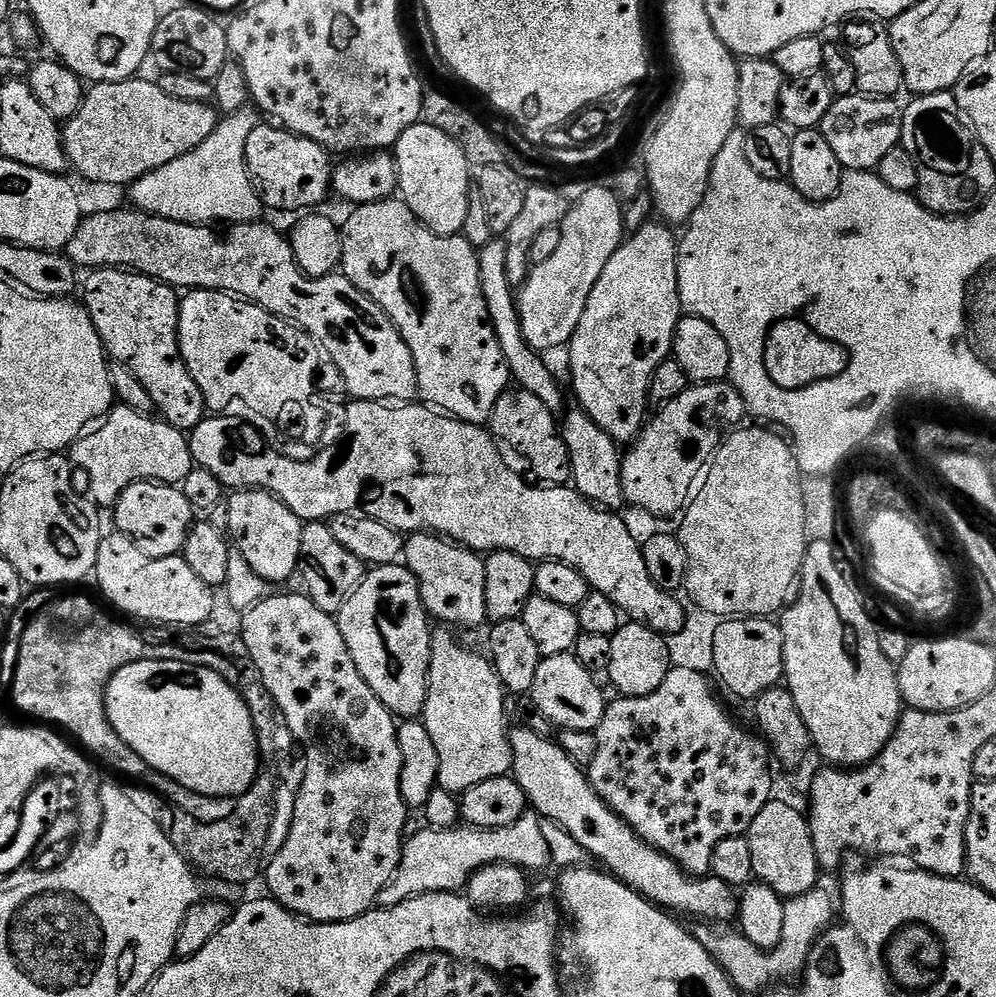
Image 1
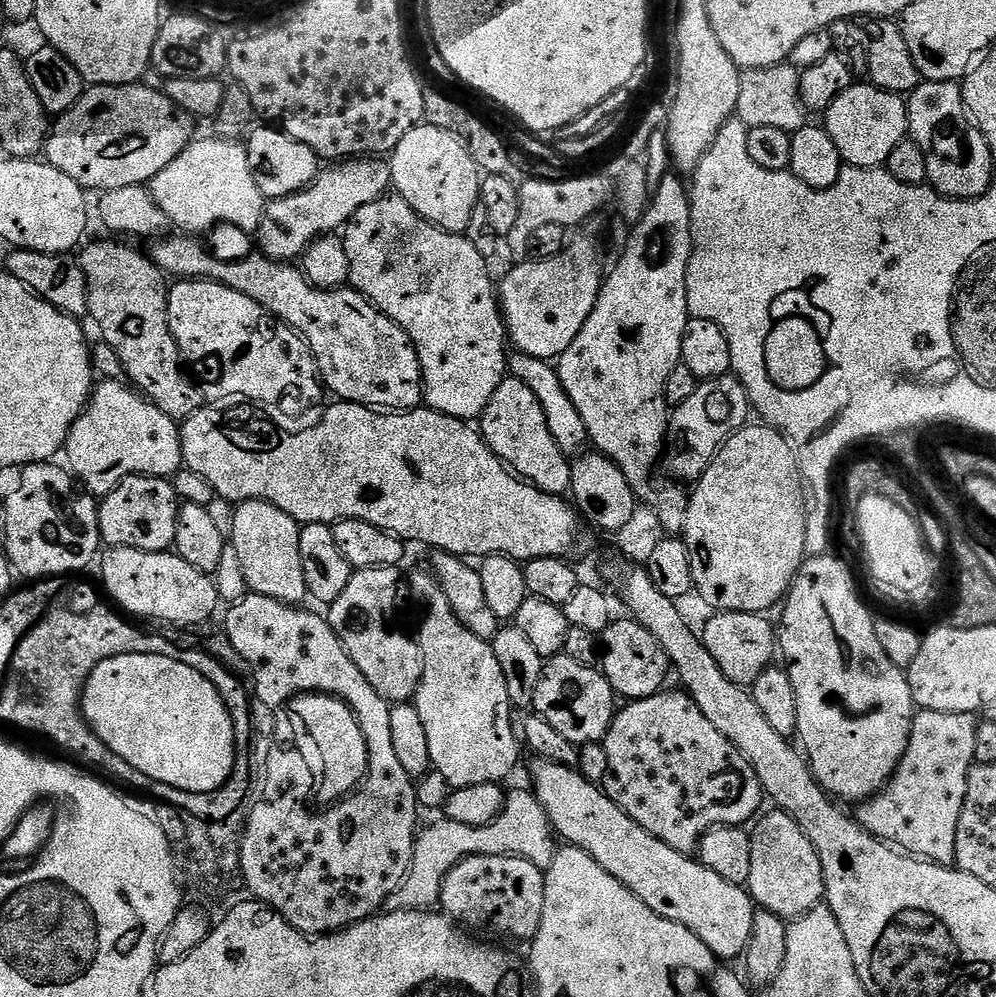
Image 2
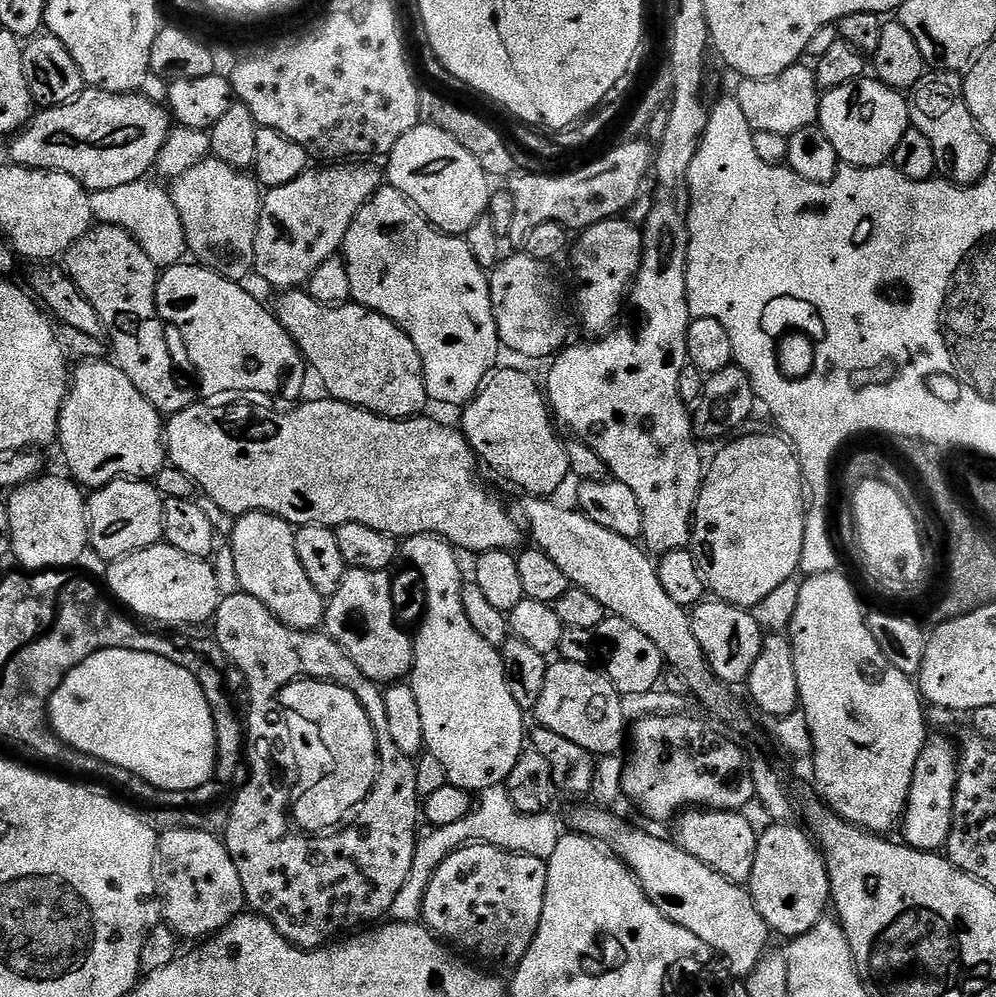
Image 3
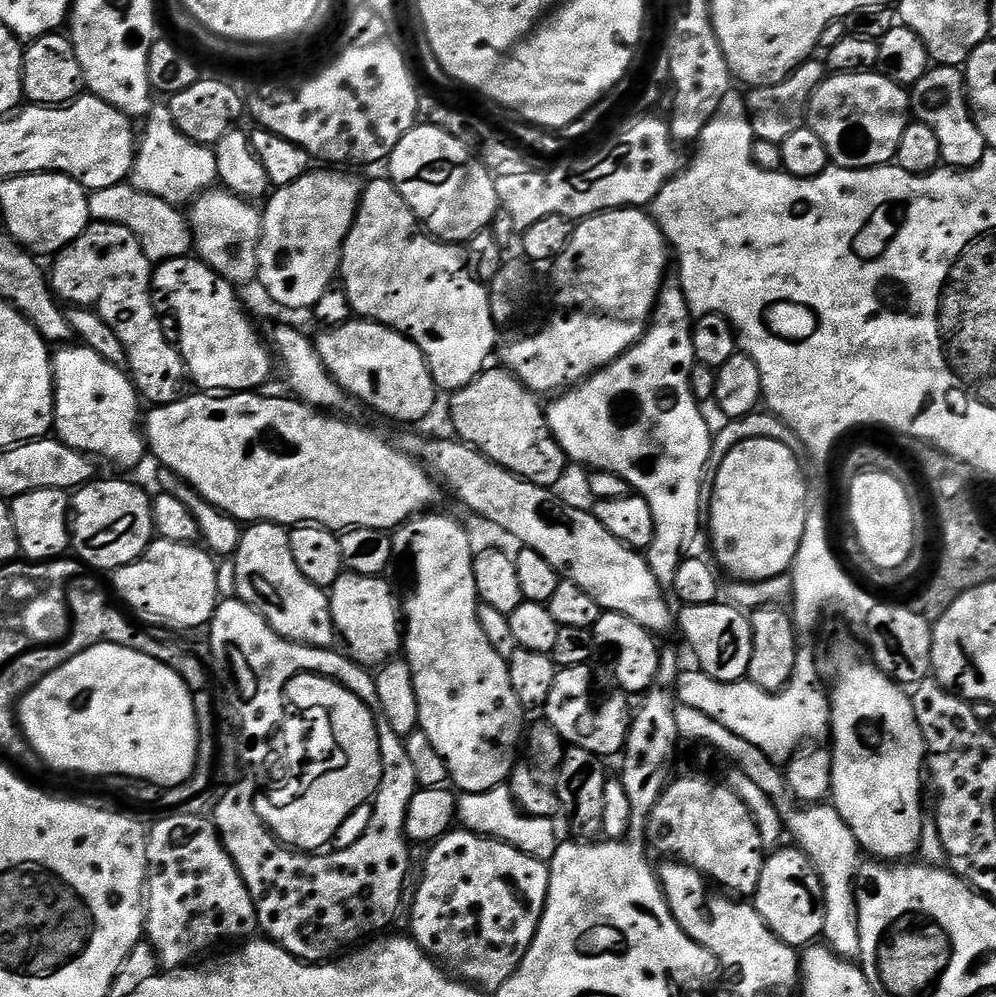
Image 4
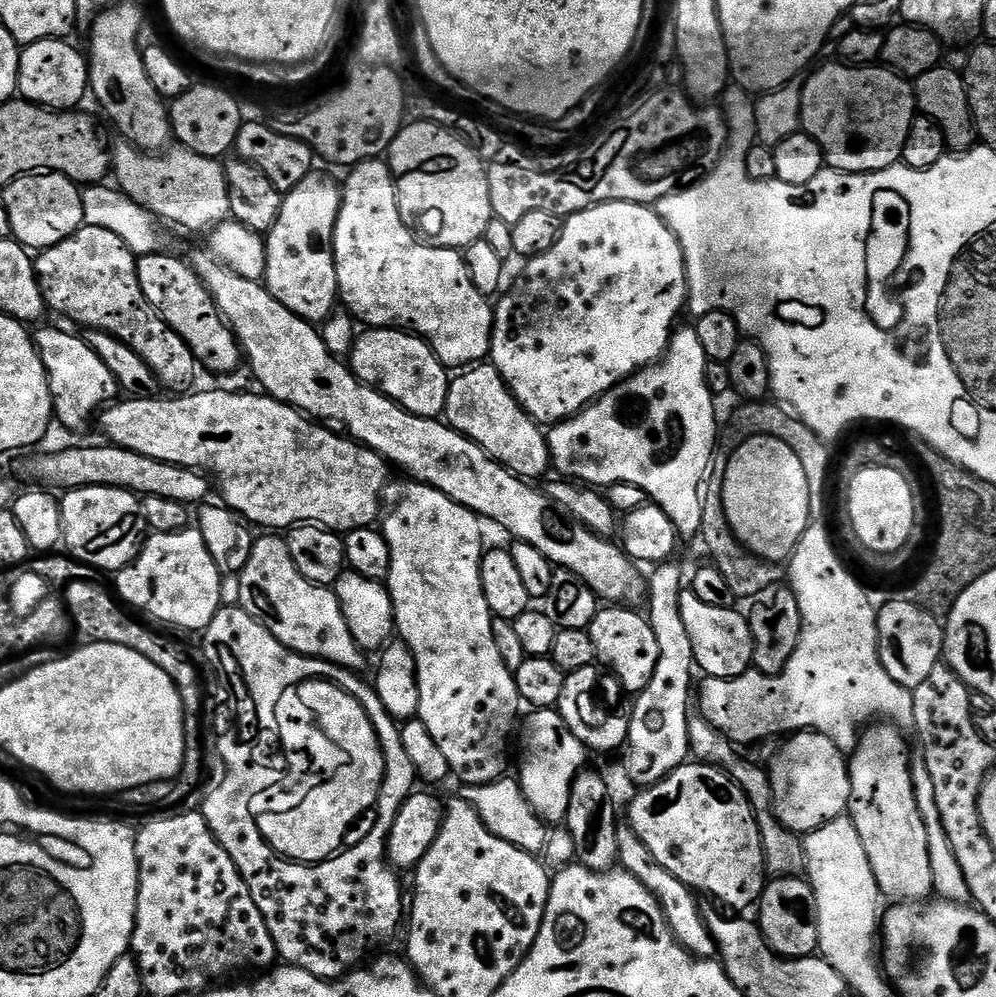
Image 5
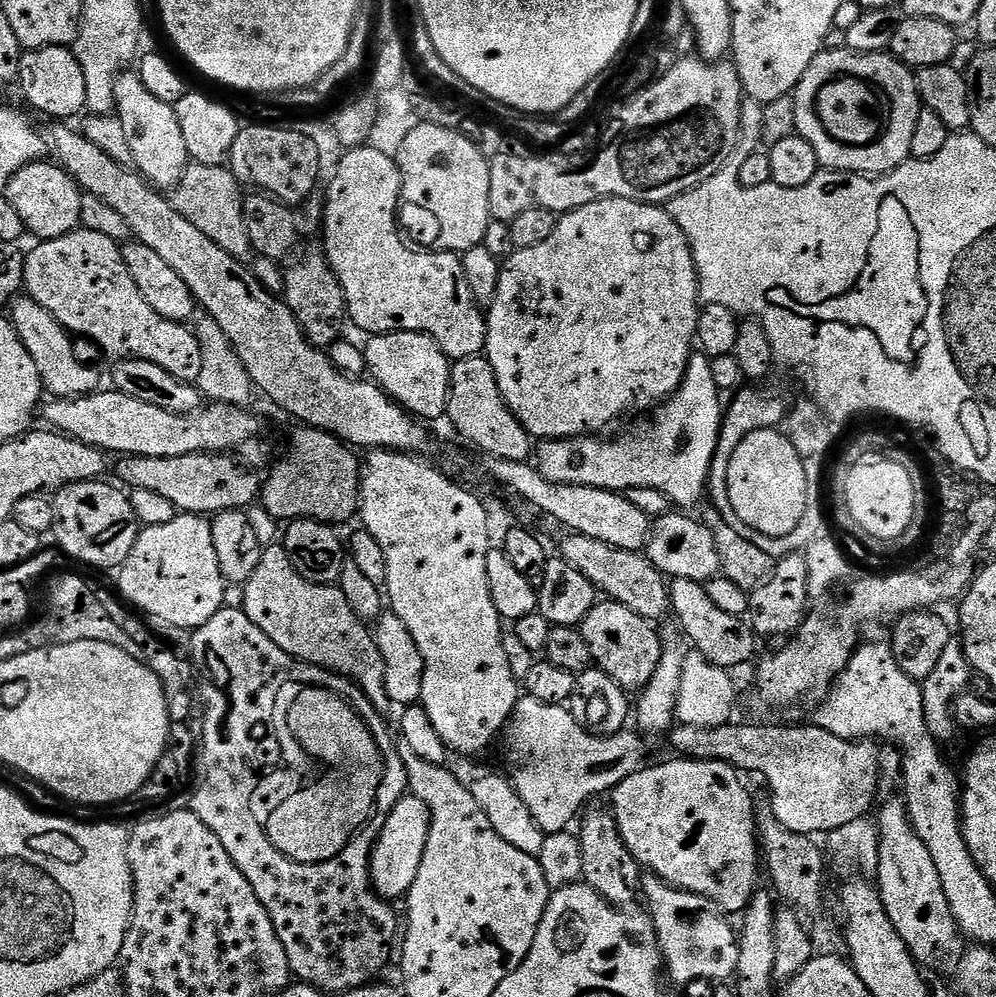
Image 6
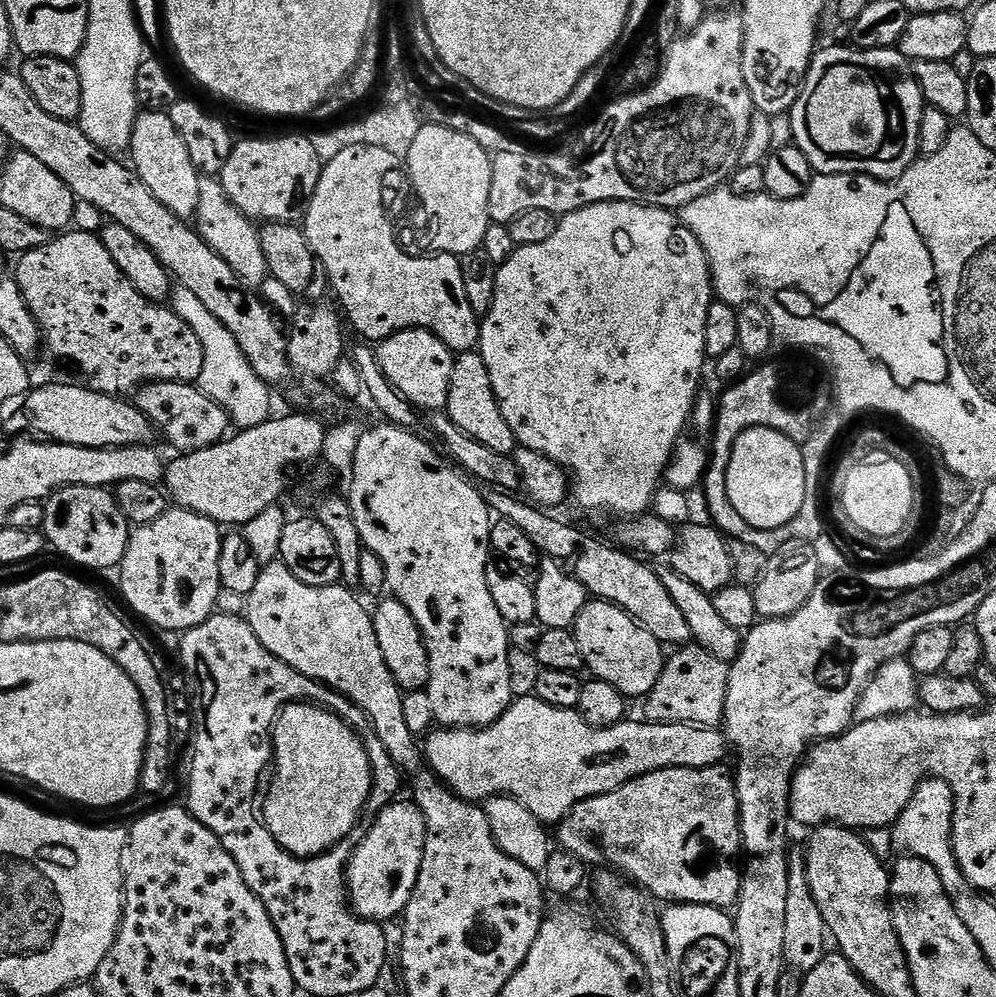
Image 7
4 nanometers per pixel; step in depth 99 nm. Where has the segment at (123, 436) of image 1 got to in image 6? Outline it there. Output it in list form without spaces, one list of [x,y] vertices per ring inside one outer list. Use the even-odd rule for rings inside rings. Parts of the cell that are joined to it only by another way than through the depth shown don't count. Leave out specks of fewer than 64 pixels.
[[[20,294],[11,301],[10,319],[16,328],[18,338],[22,346],[34,358],[34,366],[38,366],[38,374],[43,391],[52,398],[75,398],[77,396],[89,395],[101,387],[100,376],[88,364],[83,364],[76,357],[76,352],[72,349],[73,337],[62,327],[38,302],[34,302],[31,296]]]

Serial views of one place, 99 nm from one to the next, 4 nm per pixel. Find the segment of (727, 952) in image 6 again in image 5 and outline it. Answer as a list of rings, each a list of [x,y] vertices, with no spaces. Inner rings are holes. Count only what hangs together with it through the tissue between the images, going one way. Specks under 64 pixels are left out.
[[[627,822],[618,823],[618,854],[620,855],[619,867],[634,878],[638,878],[638,882],[642,882],[642,886],[646,886],[646,890],[650,890],[650,894],[654,894],[654,898],[662,906],[670,930],[676,935],[676,941],[697,958],[715,957],[718,952],[716,940],[712,937],[708,925],[704,923],[702,908],[696,905],[697,893],[678,878],[674,878],[674,874],[670,874],[666,866],[656,861],[654,854],[646,850],[642,838],[634,834],[631,824]]]

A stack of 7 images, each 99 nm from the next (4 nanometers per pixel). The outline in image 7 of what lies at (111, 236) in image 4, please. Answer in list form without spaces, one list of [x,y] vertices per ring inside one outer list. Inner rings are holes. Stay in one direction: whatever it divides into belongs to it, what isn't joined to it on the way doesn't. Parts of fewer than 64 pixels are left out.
[[[68,230],[57,236],[60,236],[57,240],[56,237],[49,239],[48,243],[38,246],[38,250],[23,253],[19,257],[20,265],[14,272],[14,279],[18,282],[22,298],[30,310],[30,314],[34,314],[36,325],[42,333],[43,347],[48,347],[49,354],[56,360],[65,360],[66,363],[73,364],[85,376],[83,379],[86,381],[87,387],[107,396],[123,397],[125,394],[135,393],[141,384],[146,384],[149,380],[179,380],[182,384],[199,381],[202,374],[202,342],[198,342],[198,334],[194,334],[194,330],[190,330],[190,326],[186,326],[186,322],[182,322],[182,318],[178,318],[178,314],[173,312],[171,307],[154,300],[147,300],[145,296],[138,294],[138,290],[134,290],[134,286],[128,281],[126,274],[122,274],[122,270],[118,270],[118,266],[114,266],[114,258],[110,258],[106,246],[102,246],[97,233]]]

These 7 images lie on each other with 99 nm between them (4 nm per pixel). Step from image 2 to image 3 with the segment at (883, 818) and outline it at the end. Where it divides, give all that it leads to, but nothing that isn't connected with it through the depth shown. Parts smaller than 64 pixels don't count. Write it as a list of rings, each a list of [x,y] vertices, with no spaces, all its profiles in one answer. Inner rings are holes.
[[[933,735],[925,744],[922,754],[918,754],[918,766],[914,766],[914,782],[910,782],[908,808],[902,821],[902,840],[909,848],[917,848],[920,852],[940,852],[950,838],[960,758],[957,745],[951,744],[944,736],[947,735]]]

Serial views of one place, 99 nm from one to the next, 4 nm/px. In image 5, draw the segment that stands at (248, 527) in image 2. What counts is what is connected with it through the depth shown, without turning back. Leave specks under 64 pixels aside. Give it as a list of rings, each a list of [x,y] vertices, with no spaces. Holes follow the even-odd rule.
[[[283,535],[261,536],[264,536],[261,540],[260,537],[253,539],[249,561],[238,573],[241,580],[239,607],[266,626],[266,630],[270,630],[282,646],[303,656],[311,656],[313,660],[325,660],[339,668],[360,670],[366,653],[354,642],[354,634],[350,634],[350,626],[346,626],[335,591],[323,584],[310,582],[300,573],[298,566],[294,566],[294,558],[290,558],[288,542]]]

